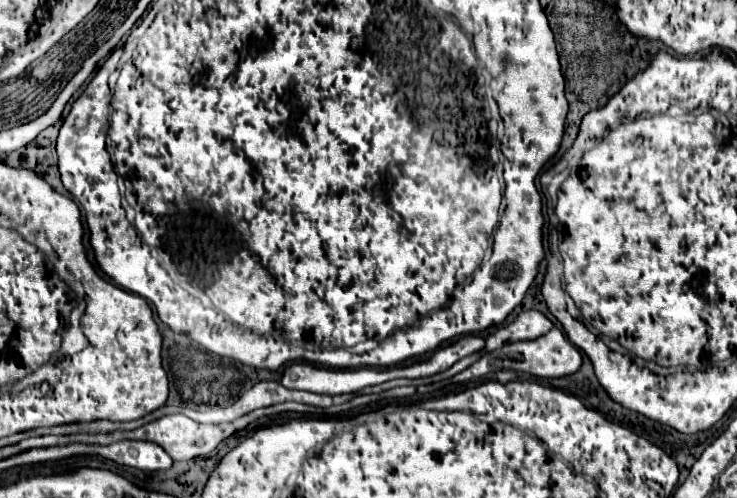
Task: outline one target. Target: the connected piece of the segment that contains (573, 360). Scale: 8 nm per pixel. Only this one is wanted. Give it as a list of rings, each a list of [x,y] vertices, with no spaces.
[[[552,327],[548,331],[548,335],[542,335],[542,339],[508,343],[502,349],[486,353],[478,363],[474,363],[470,367],[470,373],[474,373],[474,375],[486,375],[488,373],[488,365],[492,365],[492,367],[504,367],[504,369],[514,369],[514,371],[526,371],[526,373],[530,373],[534,377],[550,379],[550,377],[564,377],[564,375],[576,373],[580,369],[580,365],[582,365],[582,355],[570,343],[570,339],[564,335],[562,329]]]

